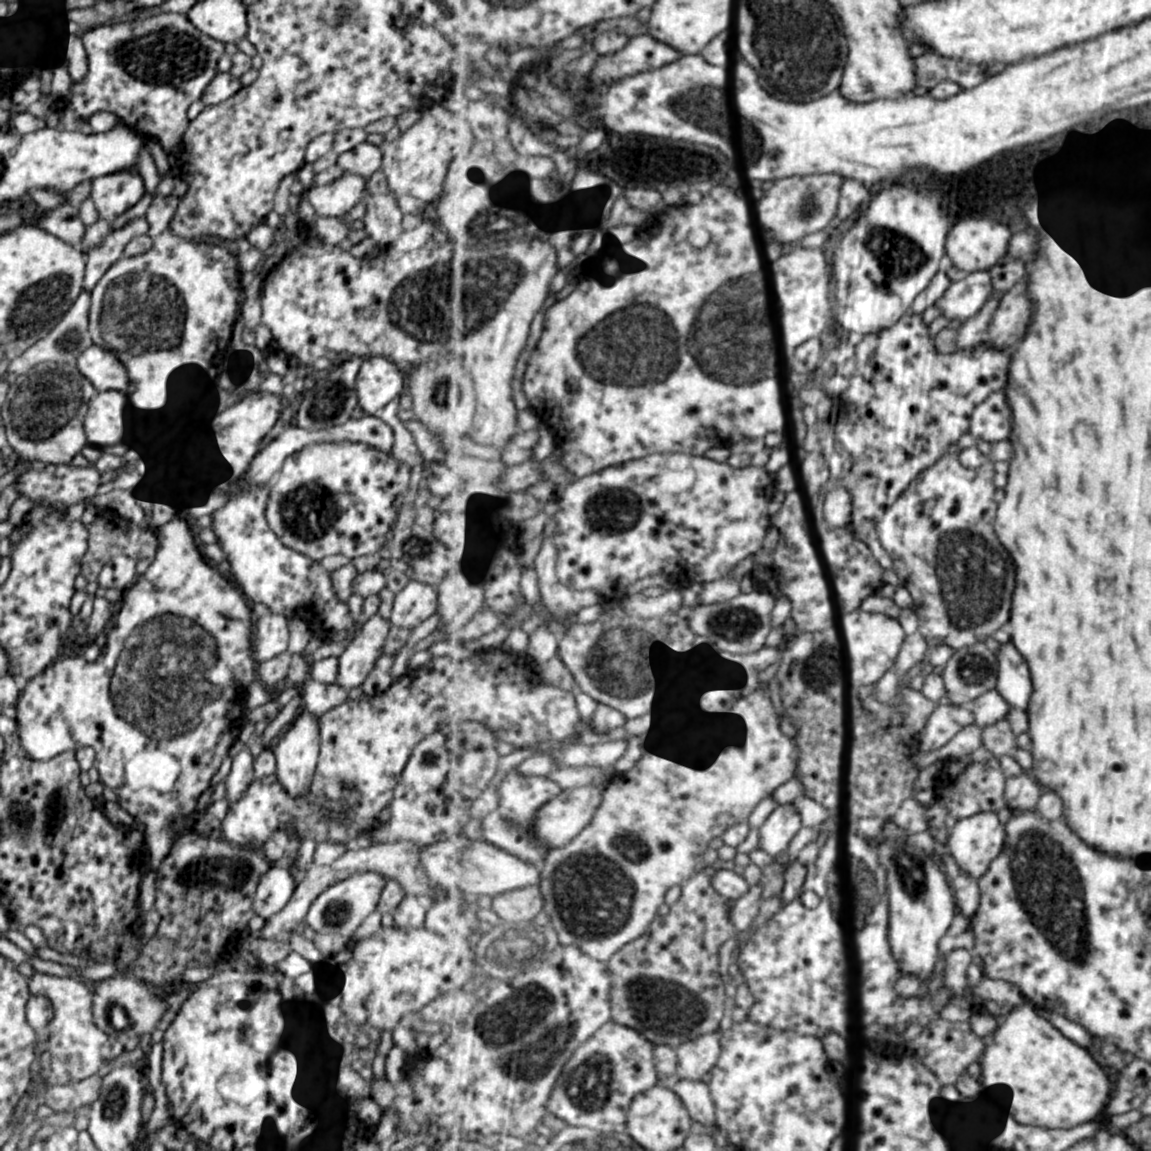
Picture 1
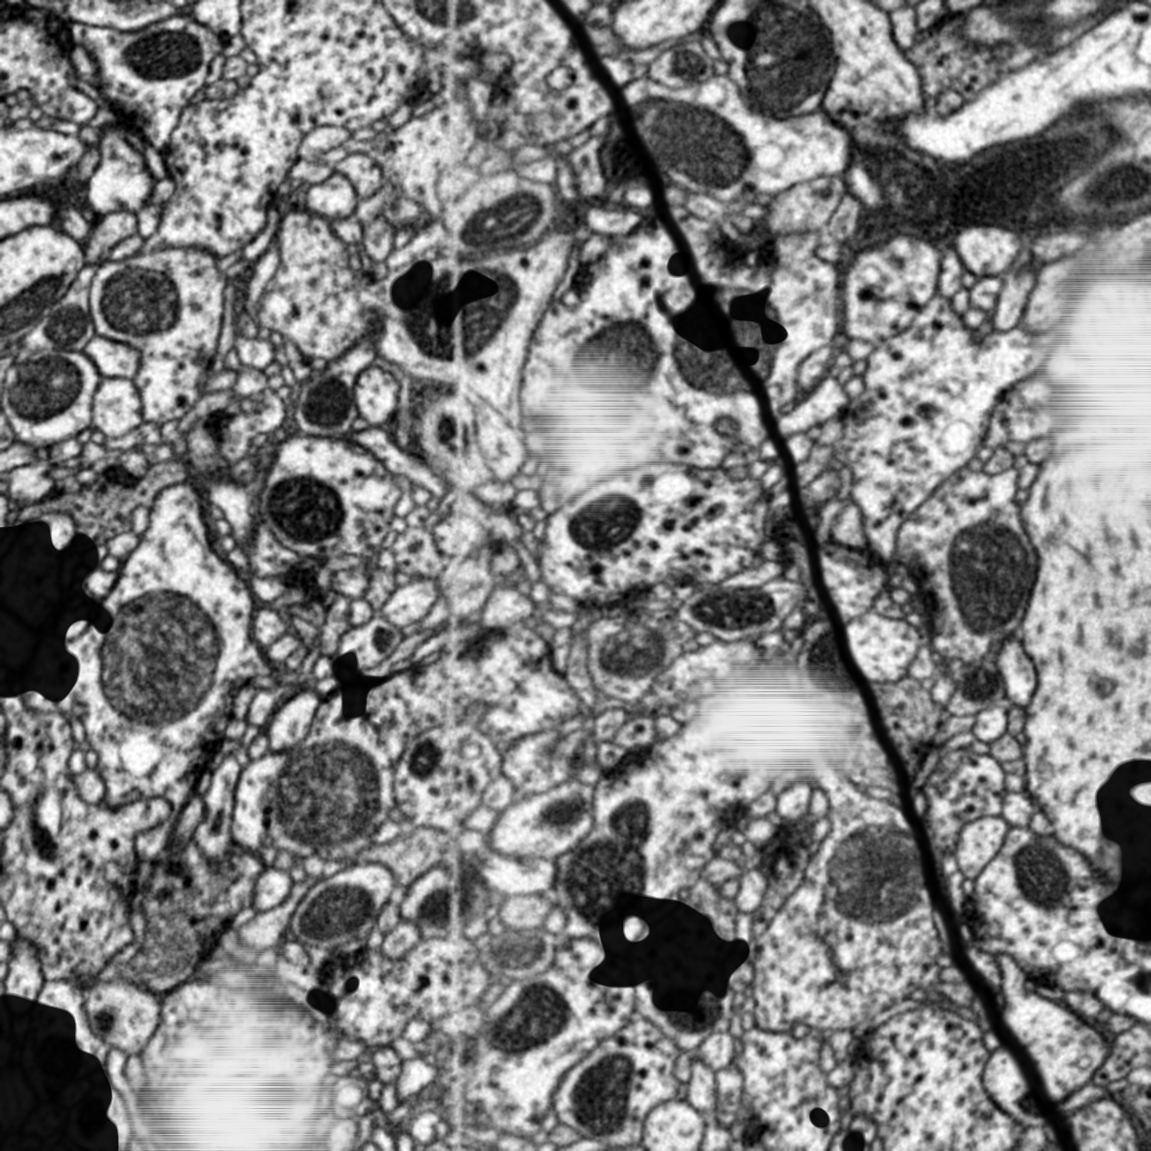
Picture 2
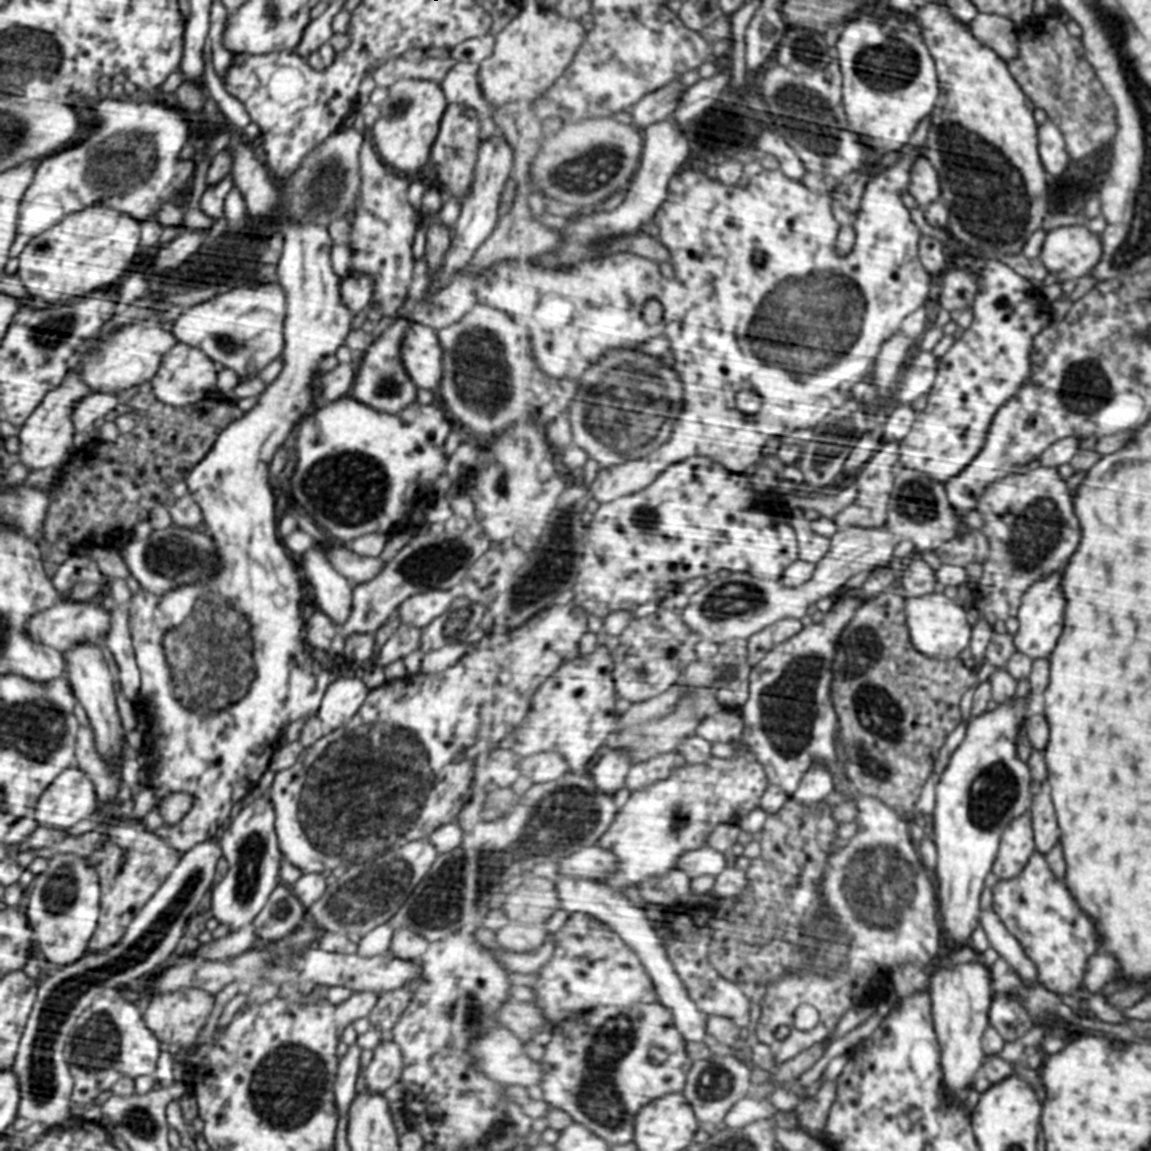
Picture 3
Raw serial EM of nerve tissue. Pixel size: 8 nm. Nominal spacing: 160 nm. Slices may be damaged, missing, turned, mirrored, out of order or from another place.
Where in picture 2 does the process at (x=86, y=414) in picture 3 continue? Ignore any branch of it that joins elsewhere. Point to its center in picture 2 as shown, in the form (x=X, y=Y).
(x=19, y=455)

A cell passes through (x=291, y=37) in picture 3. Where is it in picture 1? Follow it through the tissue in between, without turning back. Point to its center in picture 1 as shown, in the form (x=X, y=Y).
(x=147, y=71)

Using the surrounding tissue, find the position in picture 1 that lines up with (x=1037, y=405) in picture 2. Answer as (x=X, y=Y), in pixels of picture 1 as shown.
(x=1011, y=404)

